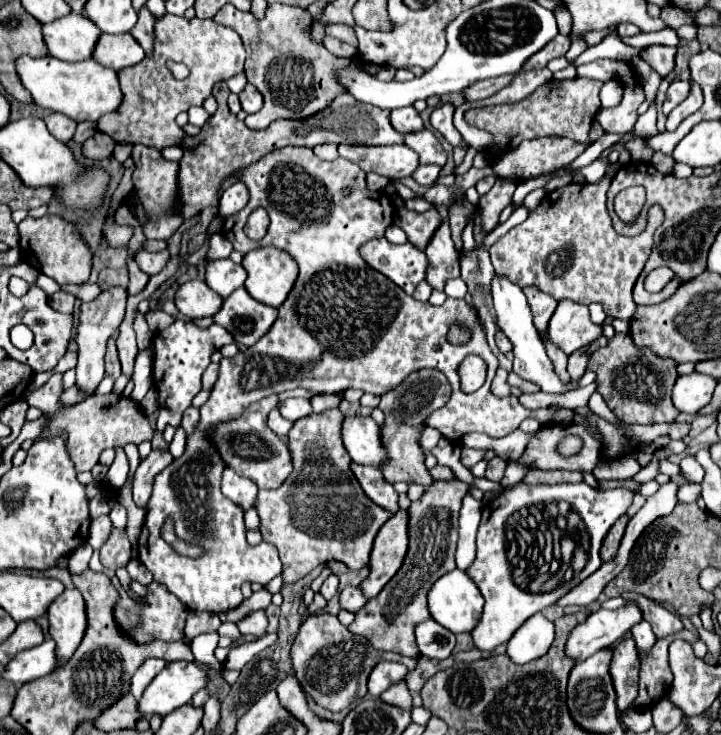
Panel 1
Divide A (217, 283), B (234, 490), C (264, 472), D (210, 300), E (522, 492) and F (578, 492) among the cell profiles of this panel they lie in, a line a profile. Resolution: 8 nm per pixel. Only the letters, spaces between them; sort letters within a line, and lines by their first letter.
A
B
C
D
E F

